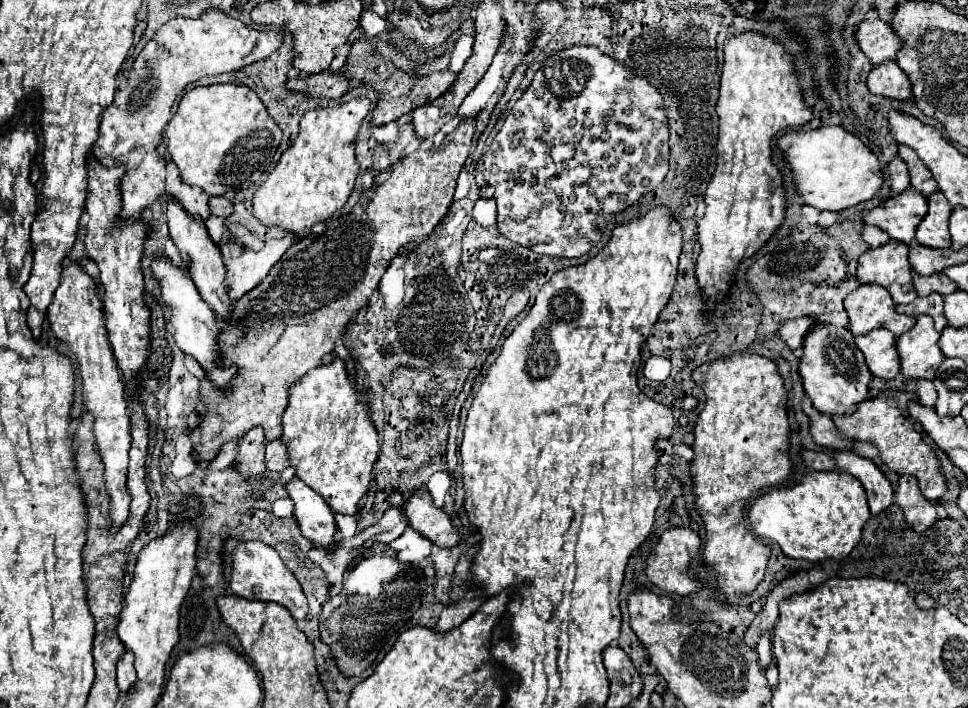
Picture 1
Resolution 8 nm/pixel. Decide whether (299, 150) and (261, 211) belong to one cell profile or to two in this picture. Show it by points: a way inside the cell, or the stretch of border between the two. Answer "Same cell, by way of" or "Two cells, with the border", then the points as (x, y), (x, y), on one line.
Same cell, by way of (291, 157), (290, 169)

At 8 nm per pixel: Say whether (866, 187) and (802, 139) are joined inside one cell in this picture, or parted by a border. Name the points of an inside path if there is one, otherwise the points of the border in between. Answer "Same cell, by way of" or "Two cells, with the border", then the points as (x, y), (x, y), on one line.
Same cell, by way of (829, 162)

